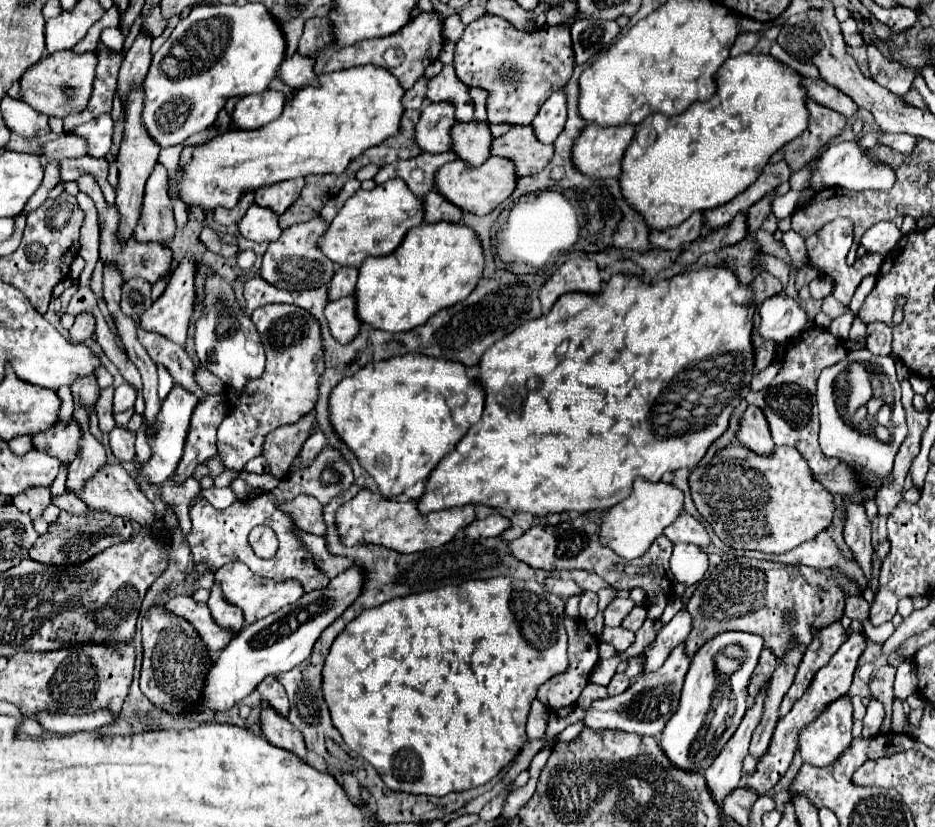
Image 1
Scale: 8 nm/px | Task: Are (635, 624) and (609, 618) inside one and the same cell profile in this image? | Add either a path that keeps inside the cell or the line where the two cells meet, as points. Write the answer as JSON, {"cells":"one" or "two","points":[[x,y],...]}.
{"cells":"two","points":[[621,626],[621,622],[624,620],[624,617],[626,617],[626,615],[628,615],[628,613],[630,613],[630,611],[636,605]]}

